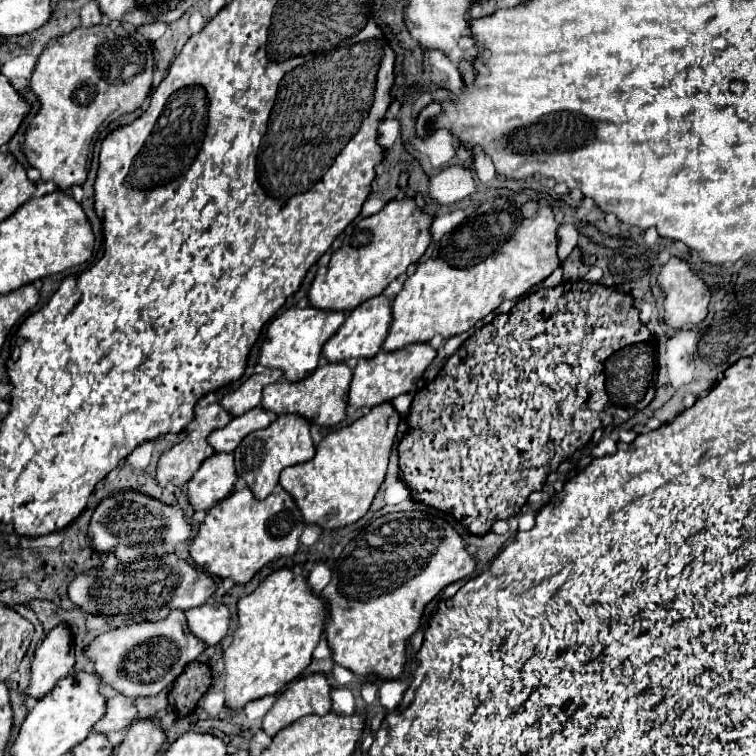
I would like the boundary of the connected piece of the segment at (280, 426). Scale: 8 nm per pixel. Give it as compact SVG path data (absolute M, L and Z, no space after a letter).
M277 416L271 426L251 432L243 444L239 444L239 448L233 452L237 474L241 480L245 480L257 498L267 498L275 486L279 486L279 474L283 468L313 458L315 444L309 430L311 424L307 424L307 420L299 420L299 416Z

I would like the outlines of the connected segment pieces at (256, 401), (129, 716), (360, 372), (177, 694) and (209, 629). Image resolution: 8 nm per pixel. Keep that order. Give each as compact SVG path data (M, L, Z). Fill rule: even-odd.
M267 370L263 374L253 374L237 390L227 392L221 400L221 406L227 412L231 412L233 416L241 416L247 410L261 404L261 392L267 384L273 384L281 378L283 378L283 372L279 372L279 370Z
M113 692L107 696L107 712L105 716L95 724L95 732L109 734L123 728L129 728L131 722L137 718L135 702L119 692Z
M409 344L407 348L395 350L395 352L385 352L381 350L373 358L359 360L355 370L353 370L353 380L351 380L351 390L349 390L349 404L351 406L377 406L387 400L397 398L403 392L415 392L417 382L421 380L423 372L427 366L433 362L437 356L437 350L431 344Z
M191 662L185 666L183 674L175 680L175 686L169 692L169 704L177 716L189 716L201 696L209 690L213 682L211 668L203 662Z
M207 602L185 612L189 630L205 644L217 644L229 630L229 608L221 602Z

